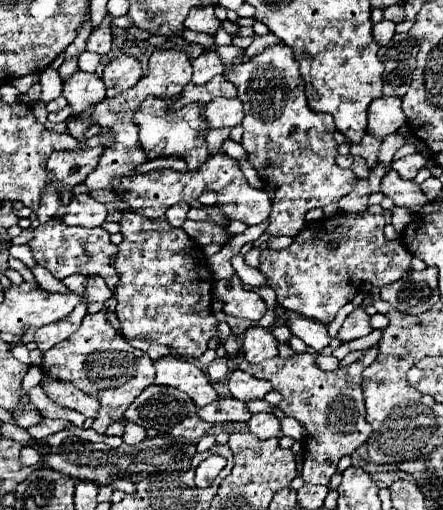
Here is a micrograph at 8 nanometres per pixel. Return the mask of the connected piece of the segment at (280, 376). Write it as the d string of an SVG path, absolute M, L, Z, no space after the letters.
M377 345L363 353L361 359L351 363L345 369L337 371L321 371L315 365L315 353L295 355L295 359L265 359L261 363L241 361L239 369L255 375L257 379L265 379L273 385L273 391L279 391L283 399L279 401L279 409L287 417L295 417L305 427L305 449L303 449L303 479L305 483L321 483L327 485L333 473L337 471L337 463L343 455L351 455L357 447L361 447L369 435L373 433L371 425L365 421L365 401L361 391L361 371L373 363L377 355Z

